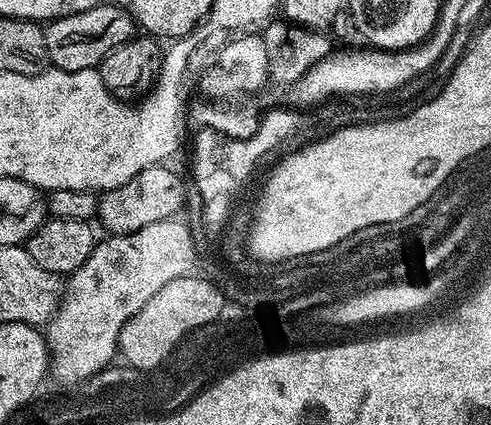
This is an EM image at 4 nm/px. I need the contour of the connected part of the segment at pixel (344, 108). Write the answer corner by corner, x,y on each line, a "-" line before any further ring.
449,44
446,51
442,51
442,59
438,59
435,67
428,73
410,79
410,83
398,87
395,93
339,96
337,99
321,101
320,104
311,107
316,113
316,117
312,117
312,121
300,121
300,117
296,117
296,121
292,121
292,125
296,125
296,129
300,129
300,141
311,143
320,140
321,137
329,137
334,131
345,129
351,125
373,125
379,121
393,121
399,117
405,117
439,95
463,57
464,53
458,53
456,47

